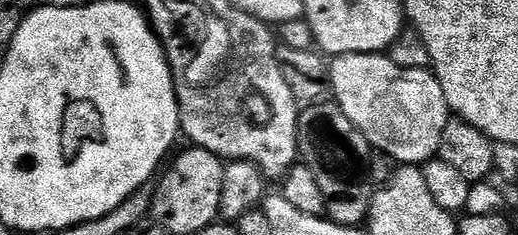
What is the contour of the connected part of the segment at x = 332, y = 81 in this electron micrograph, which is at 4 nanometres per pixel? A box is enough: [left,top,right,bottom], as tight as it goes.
[329,54,449,166]

